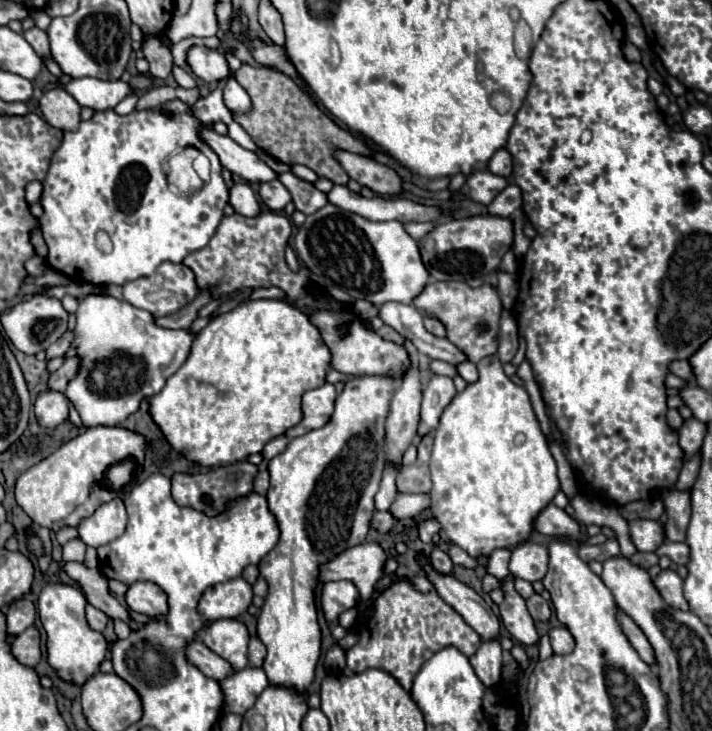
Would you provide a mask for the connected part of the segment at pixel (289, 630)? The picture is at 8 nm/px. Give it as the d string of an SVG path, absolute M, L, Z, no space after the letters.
M365 374L347 380L343 392L337 396L335 412L329 422L323 428L293 438L287 450L269 462L271 488L267 492L267 502L279 526L279 542L257 564L269 586L265 604L257 618L257 634L267 648L263 670L271 684L291 686L297 692L305 692L315 676L315 666L321 654L321 630L315 606L319 572L321 566L331 562L339 552L363 544L371 528L375 512L373 496L379 490L385 468L385 420L397 382L399 378L391 374Z

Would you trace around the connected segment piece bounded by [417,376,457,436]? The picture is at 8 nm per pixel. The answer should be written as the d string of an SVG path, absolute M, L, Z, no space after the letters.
M431 376L429 384L423 390L423 404L421 404L421 420L417 426L417 434L425 436L437 428L439 416L445 406L455 396L455 386L449 376Z

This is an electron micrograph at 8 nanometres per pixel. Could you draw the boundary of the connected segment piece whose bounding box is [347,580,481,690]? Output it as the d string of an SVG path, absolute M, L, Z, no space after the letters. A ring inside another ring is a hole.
M399 580L383 590L373 602L373 610L373 616L353 626L359 634L359 642L347 650L347 666L357 674L367 668L381 668L397 678L405 690L413 686L413 678L421 670L421 664L435 652L457 646L467 656L473 656L481 642L479 634L435 590L423 594L409 580Z

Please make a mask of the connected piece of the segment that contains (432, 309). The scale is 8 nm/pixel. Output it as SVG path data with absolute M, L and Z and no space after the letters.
M429 282L419 296L413 298L413 306L425 318L437 318L447 328L447 340L453 342L473 364L481 358L497 354L499 350L499 322L503 304L499 292L491 284L471 288L467 282Z

